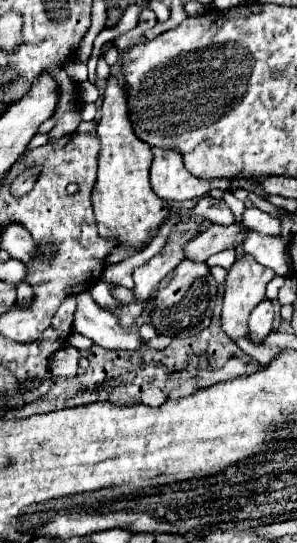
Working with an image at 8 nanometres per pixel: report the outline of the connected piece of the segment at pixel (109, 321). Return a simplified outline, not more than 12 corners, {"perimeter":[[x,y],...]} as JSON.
{"perimeter":[[92,298],[78,302],[74,330],[106,350],[140,350],[136,328],[122,328]]}

